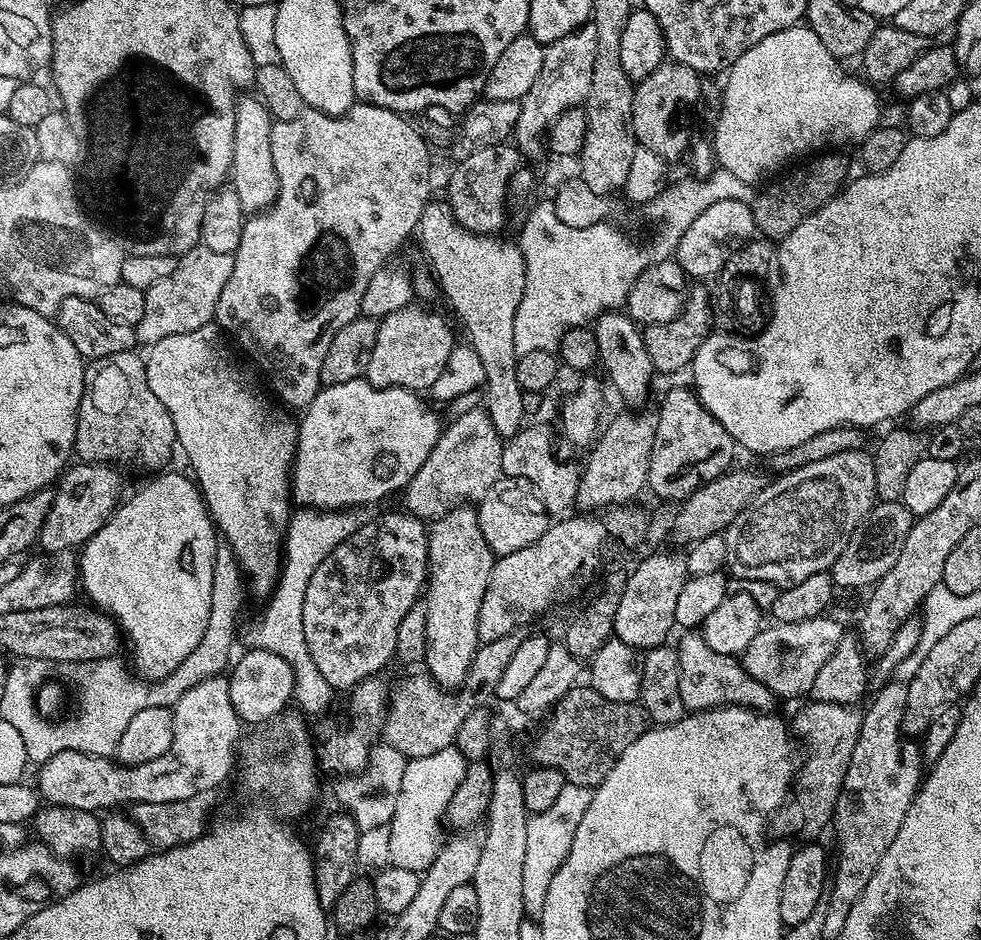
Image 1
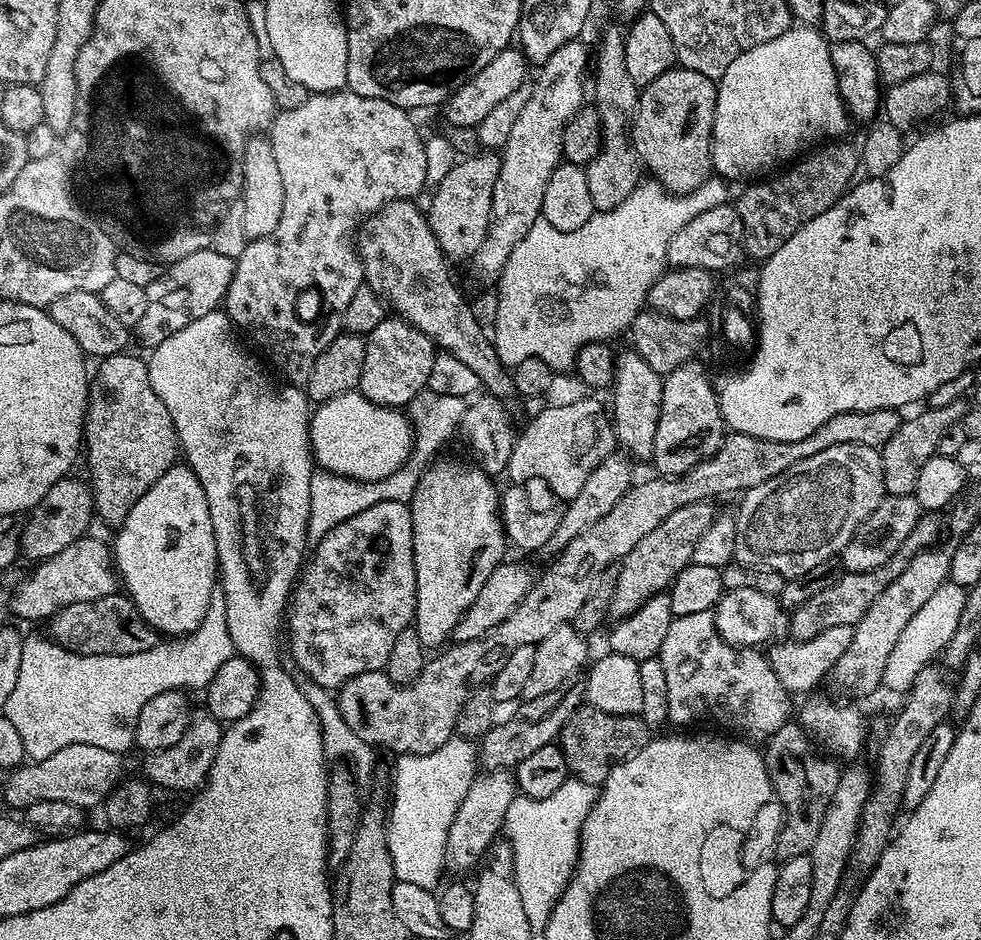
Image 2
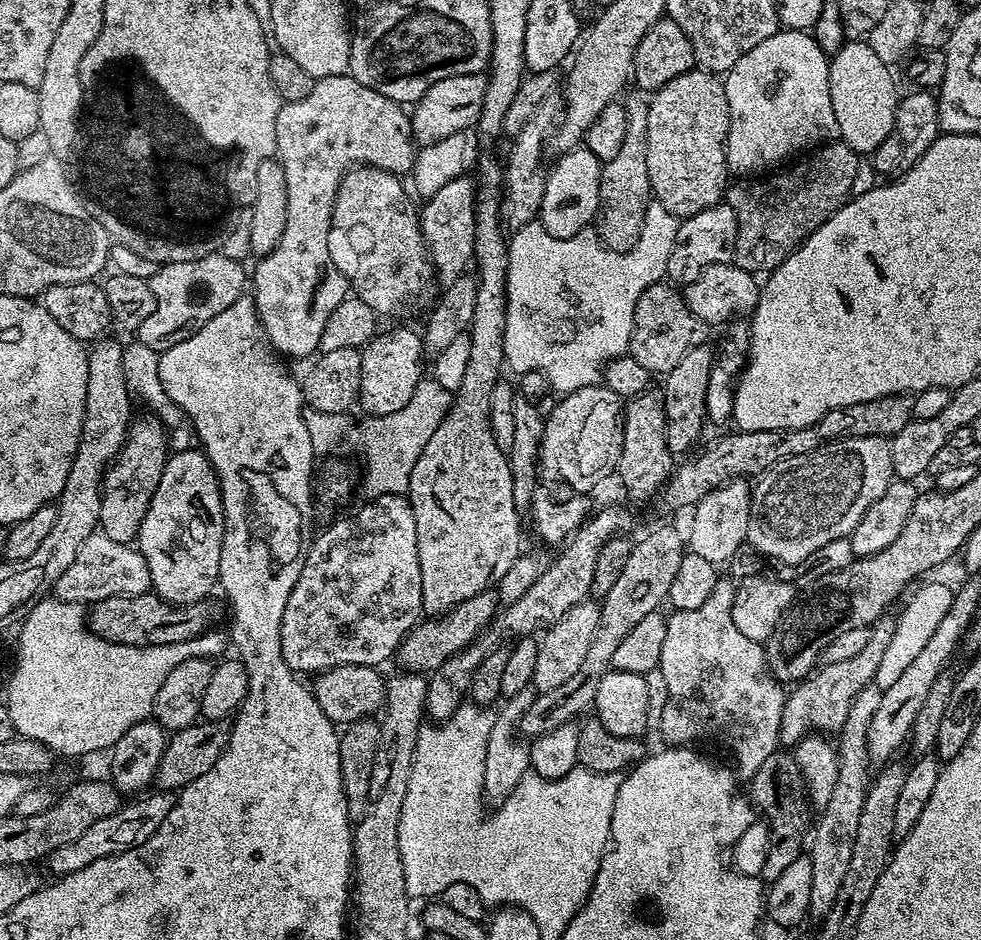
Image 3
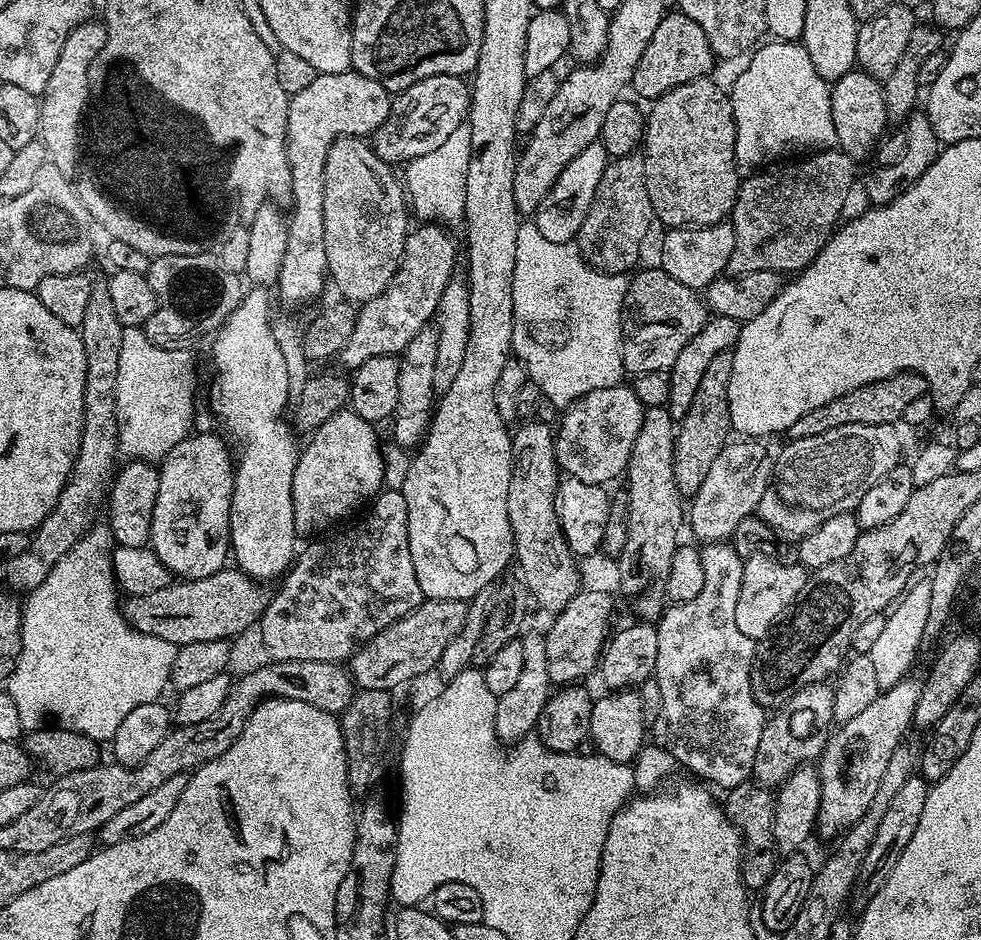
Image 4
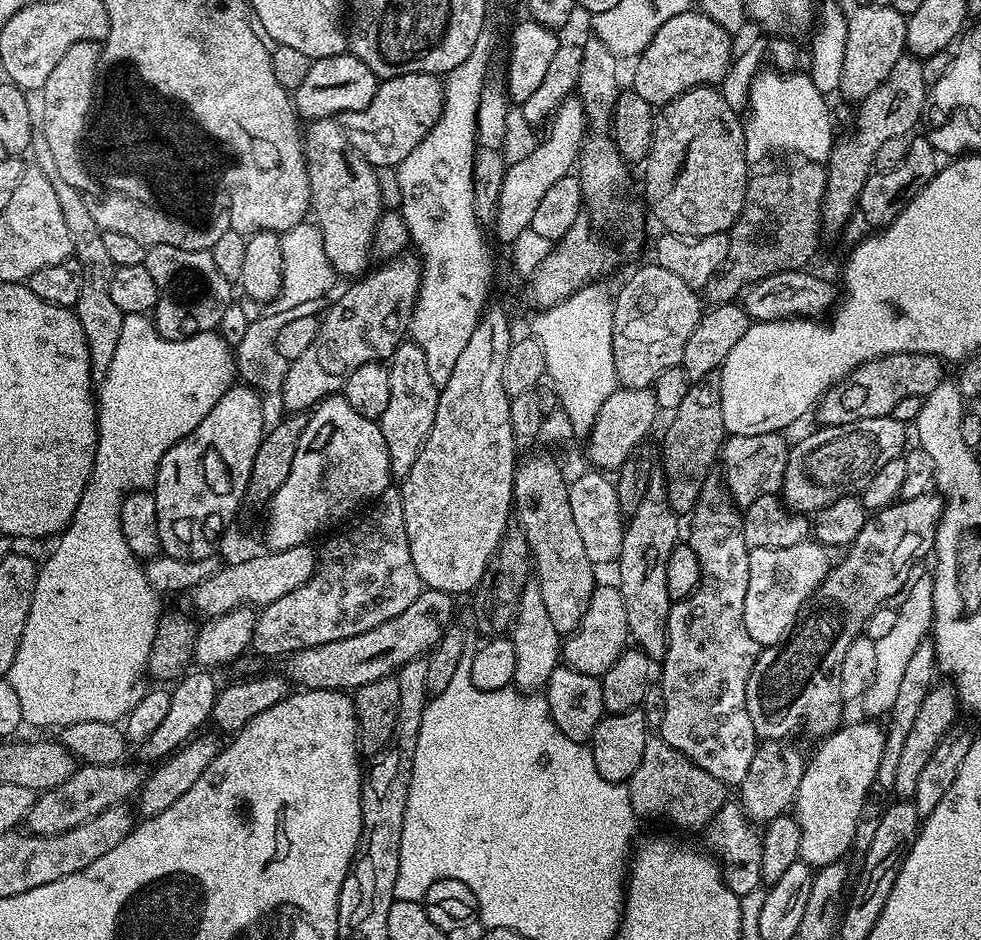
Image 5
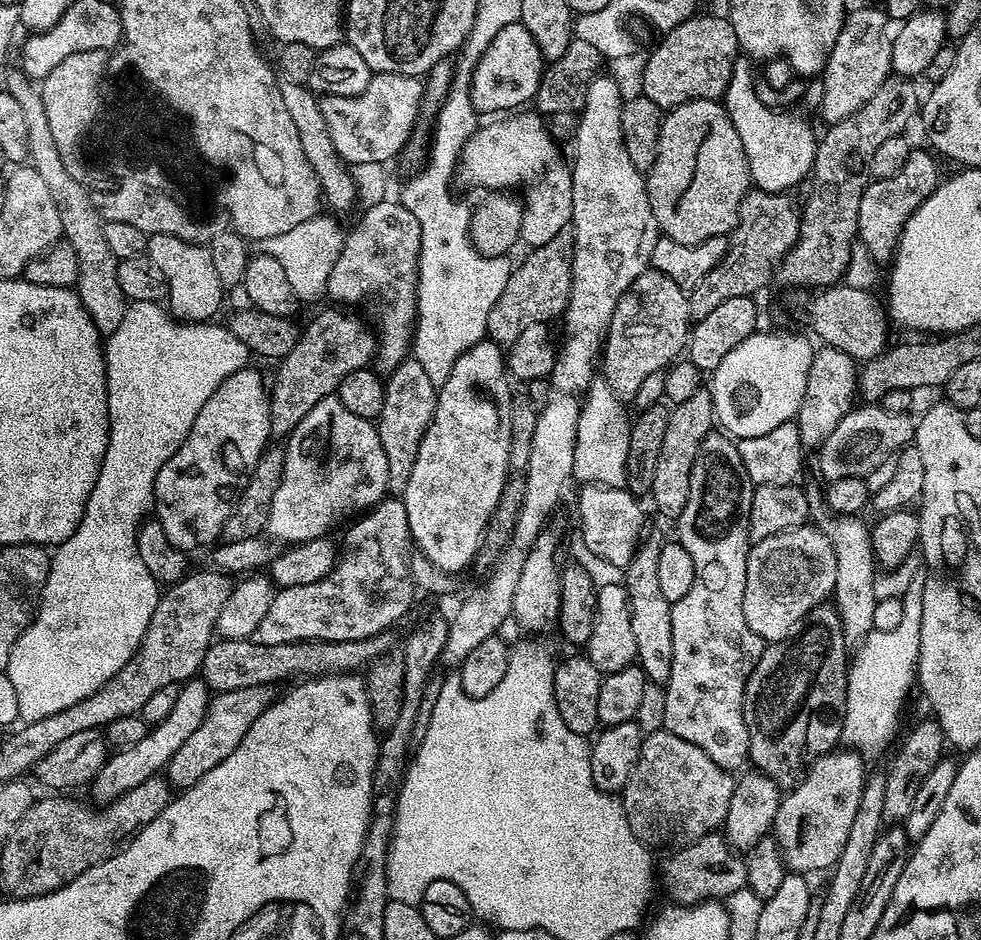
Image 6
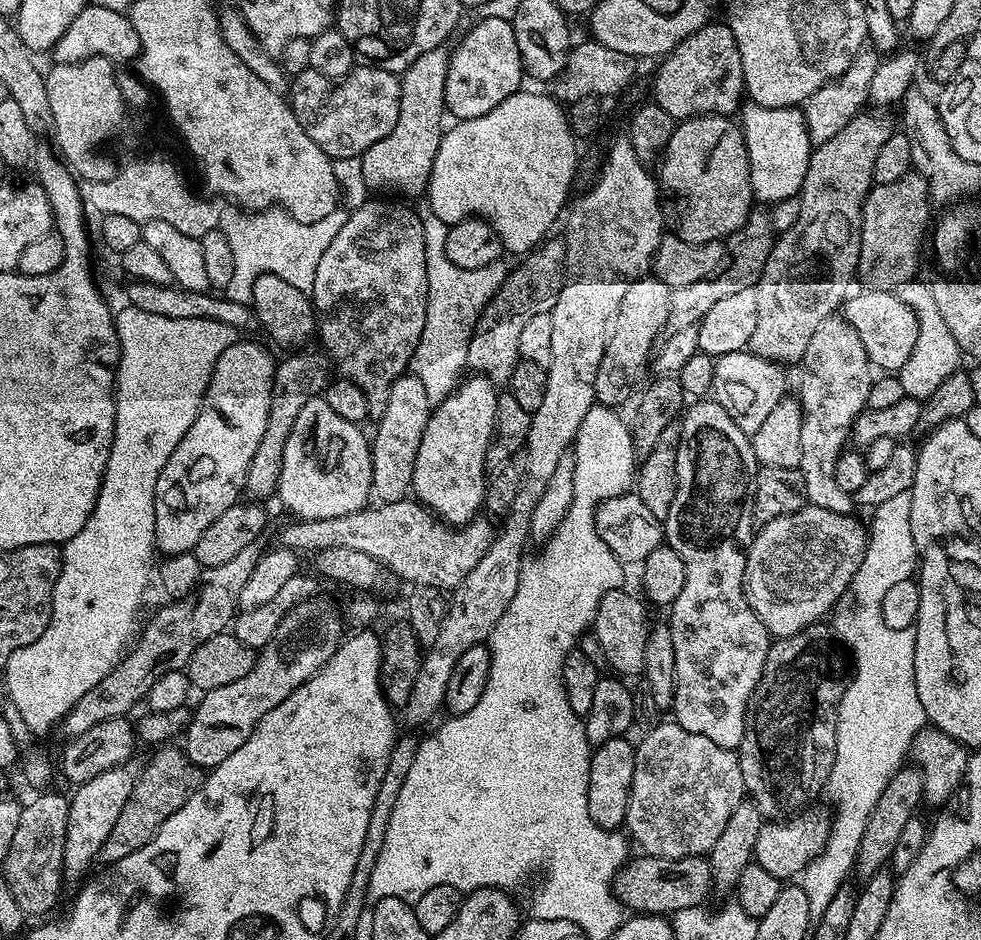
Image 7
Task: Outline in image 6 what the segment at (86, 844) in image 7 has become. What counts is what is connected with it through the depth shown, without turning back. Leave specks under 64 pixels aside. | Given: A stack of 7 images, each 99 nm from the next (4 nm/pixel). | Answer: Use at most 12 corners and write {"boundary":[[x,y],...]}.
{"boundary":[[203,679],[140,742],[113,751],[90,785],[100,806],[163,773],[206,718]]}

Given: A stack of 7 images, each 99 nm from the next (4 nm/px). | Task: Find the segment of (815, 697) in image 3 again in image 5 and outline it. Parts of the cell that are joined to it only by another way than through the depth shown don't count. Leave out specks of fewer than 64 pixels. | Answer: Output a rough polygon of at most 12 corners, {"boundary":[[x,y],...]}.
{"boundary":[[792,742],[761,743],[738,803],[763,826],[796,803],[805,763]]}

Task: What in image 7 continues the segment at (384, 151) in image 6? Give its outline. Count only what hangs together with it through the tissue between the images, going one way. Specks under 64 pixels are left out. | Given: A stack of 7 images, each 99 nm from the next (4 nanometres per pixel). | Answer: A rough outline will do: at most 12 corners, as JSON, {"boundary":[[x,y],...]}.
{"boundary":[[357,66],[290,84],[298,122],[333,161],[398,122],[401,77]]}

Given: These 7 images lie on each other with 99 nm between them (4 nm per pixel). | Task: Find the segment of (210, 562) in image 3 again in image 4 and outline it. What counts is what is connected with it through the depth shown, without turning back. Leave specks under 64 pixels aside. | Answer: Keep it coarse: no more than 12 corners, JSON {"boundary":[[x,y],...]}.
{"boundary":[[223,435],[159,465],[152,551],[173,577],[230,560],[236,477]]}

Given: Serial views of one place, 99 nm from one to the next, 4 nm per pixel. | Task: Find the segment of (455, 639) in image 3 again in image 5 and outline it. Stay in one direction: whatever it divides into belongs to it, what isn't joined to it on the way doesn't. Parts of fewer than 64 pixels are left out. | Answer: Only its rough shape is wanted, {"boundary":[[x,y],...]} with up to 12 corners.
{"boundary":[[422,590],[354,638],[287,657],[304,690],[355,690],[432,652],[453,597]]}

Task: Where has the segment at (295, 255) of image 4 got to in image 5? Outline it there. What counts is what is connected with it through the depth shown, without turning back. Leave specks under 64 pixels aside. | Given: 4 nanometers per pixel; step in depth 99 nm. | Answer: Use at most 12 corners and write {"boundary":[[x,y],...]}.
{"boundary":[[351,54],[313,60],[294,93],[311,122],[366,110],[378,77]]}

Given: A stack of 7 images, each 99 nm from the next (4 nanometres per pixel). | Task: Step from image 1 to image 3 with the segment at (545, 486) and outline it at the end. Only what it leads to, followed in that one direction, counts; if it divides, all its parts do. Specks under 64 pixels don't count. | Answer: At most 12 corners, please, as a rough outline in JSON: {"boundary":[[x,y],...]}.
{"boundary":[[591,384],[557,399],[540,460],[576,494],[622,458],[625,401]]}

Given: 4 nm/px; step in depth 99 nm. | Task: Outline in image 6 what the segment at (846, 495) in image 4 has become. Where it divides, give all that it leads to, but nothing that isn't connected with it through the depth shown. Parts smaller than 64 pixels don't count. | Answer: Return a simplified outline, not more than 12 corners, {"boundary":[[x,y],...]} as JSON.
{"boundary":[[853,407],[815,449],[824,482],[867,478],[915,441],[917,421]]}

